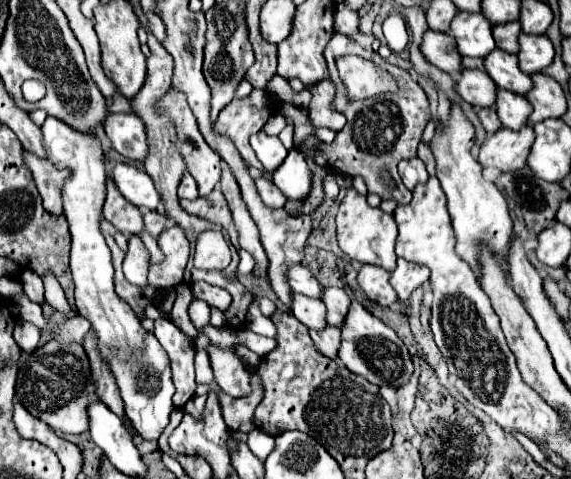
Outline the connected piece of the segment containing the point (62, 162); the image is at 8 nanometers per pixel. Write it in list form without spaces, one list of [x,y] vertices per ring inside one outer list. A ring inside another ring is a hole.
[[[48,116],[44,126],[42,126],[42,136],[44,136],[44,150],[48,160],[58,168],[58,170],[70,170],[70,176],[64,180],[62,194],[64,194],[64,216],[70,224],[70,234],[72,234],[72,250],[70,250],[70,270],[74,276],[76,284],[76,308],[80,316],[86,316],[98,336],[98,348],[102,358],[110,364],[124,402],[124,412],[130,418],[132,426],[136,432],[146,438],[146,440],[158,440],[164,428],[170,422],[170,412],[174,410],[172,396],[174,396],[174,384],[170,380],[168,372],[168,356],[164,348],[160,348],[160,342],[152,332],[146,332],[140,326],[140,320],[136,320],[132,308],[124,304],[112,284],[112,262],[110,262],[110,248],[106,246],[106,240],[100,232],[100,216],[102,216],[102,204],[106,198],[106,162],[104,162],[104,150],[102,142],[98,136],[88,136],[82,132],[76,132],[74,128],[68,128],[68,124]]]

